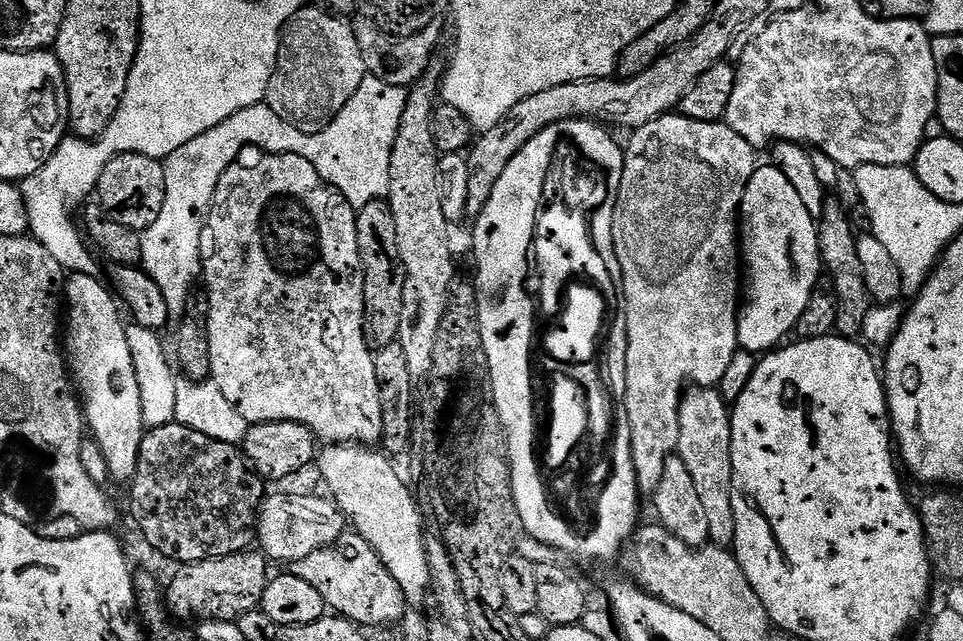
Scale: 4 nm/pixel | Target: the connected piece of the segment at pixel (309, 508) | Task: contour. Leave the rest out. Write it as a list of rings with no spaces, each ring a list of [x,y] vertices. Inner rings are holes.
[[[269,495],[261,504],[260,515],[256,518],[256,540],[259,551],[263,552],[269,561],[285,560],[285,565],[291,566],[294,561],[306,558],[306,554],[314,554],[314,550],[333,547],[336,541],[345,535],[346,521],[344,513],[327,495],[324,496]]]

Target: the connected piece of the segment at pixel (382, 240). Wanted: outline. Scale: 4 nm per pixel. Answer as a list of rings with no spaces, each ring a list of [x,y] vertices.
[[[385,199],[375,200],[360,208],[356,216],[356,229],[360,267],[364,275],[364,318],[368,343],[373,349],[379,350],[399,339],[405,302],[405,277],[398,254],[398,230],[388,202]]]

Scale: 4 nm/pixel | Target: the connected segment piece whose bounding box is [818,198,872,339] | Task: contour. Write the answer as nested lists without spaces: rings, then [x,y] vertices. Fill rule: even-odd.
[[[832,198],[825,199],[823,214],[818,220],[818,234],[821,265],[832,281],[833,292],[837,298],[839,314],[835,333],[844,339],[857,339],[863,335],[866,318],[872,307],[872,299],[863,277],[862,262],[858,257],[858,238],[845,206],[843,208]]]

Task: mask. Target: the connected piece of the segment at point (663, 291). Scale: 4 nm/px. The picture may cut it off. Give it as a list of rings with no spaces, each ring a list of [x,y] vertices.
[[[669,114],[667,116],[660,116],[654,122],[650,122],[646,126],[635,129],[631,133],[632,136],[628,140],[628,149],[624,152],[624,169],[620,172],[620,188],[615,189],[616,205],[614,206],[614,222],[612,223],[612,241],[614,242],[614,250],[618,254],[618,262],[622,266],[622,304],[624,300],[624,328],[628,331],[628,345],[624,348],[624,376],[622,376],[622,383],[626,386],[626,394],[622,398],[623,411],[630,414],[630,430],[632,431],[632,450],[633,453],[641,461],[656,459],[657,462],[663,462],[669,456],[676,452],[676,443],[680,437],[680,401],[684,398],[684,393],[689,386],[699,386],[702,388],[711,388],[719,385],[719,380],[727,374],[732,368],[732,359],[738,353],[738,345],[740,339],[738,338],[738,326],[740,325],[738,319],[738,309],[742,304],[742,244],[738,239],[738,217],[740,215],[740,203],[744,197],[746,186],[750,182],[750,178],[756,172],[758,167],[757,149],[750,146],[750,142],[746,142],[746,138],[742,138],[738,134],[734,134],[734,130],[730,130],[728,125],[723,122],[711,124],[710,122],[698,122],[691,120],[679,114]]]

